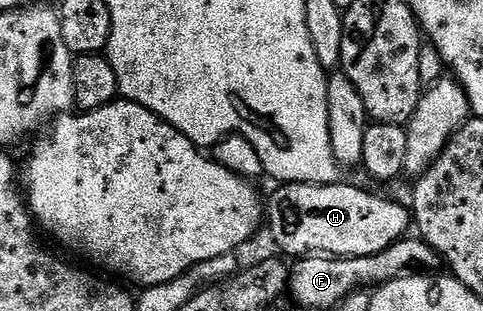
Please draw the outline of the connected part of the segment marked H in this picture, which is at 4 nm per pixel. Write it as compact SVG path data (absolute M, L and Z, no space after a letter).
M282 184L267 201L267 229L273 241L293 259L310 255L370 257L402 240L411 229L411 213L397 201L376 197L353 185Z

